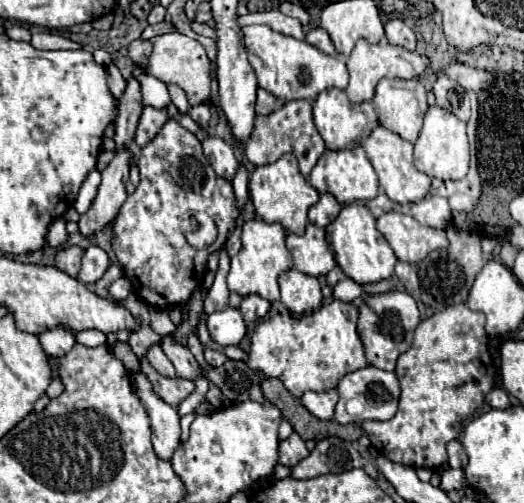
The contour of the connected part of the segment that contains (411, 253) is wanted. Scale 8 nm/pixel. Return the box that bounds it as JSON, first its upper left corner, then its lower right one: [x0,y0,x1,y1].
[378,211,448,265]

